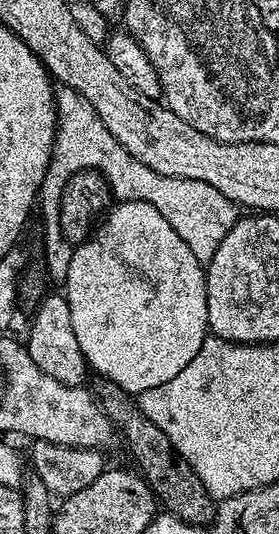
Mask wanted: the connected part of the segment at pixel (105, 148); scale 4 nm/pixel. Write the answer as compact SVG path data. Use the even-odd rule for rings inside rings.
M63 87L56 89L56 115L56 141L52 145L52 158L48 164L46 179L42 179L42 187L38 194L38 217L40 213L40 219L44 223L46 248L56 249L62 245L60 194L64 192L64 184L82 169L95 169L108 180L111 196L117 202L141 201L150 203L150 207L158 207L158 211L162 211L162 219L166 219L170 223L170 227L174 227L174 231L178 231L178 235L182 235L182 243L186 243L186 247L190 247L190 251L194 251L194 259L198 259L202 263L214 259L214 251L218 251L218 243L222 243L222 239L226 239L226 231L230 231L230 227L234 227L234 223L238 219L238 207L233 201L226 199L226 195L222 195L222 191L210 187L210 183L202 183L198 179L178 179L170 175L158 175L158 171L150 171L150 167L146 167L146 163L134 159L134 155L130 155L130 151L126 151L126 147L122 147L122 143L118 143L118 139L114 139L114 135L110 135L110 131L106 131L106 123L102 123L102 119L98 119L98 111L94 111L91 103L82 99L82 95L78 95L78 91Z

